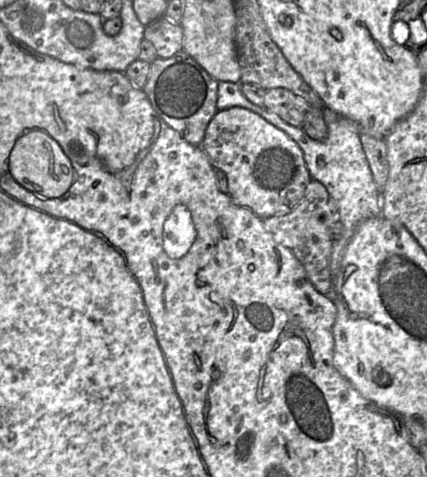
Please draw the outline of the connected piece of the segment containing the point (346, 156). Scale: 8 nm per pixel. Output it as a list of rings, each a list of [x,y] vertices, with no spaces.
[[[219,82],[217,109],[226,110],[232,107],[241,107],[250,110],[266,121],[285,132],[301,148],[311,179],[322,183],[330,198],[338,205],[338,219],[343,225],[343,235],[333,241],[330,270],[332,285],[337,291],[337,275],[340,270],[344,251],[358,226],[370,218],[382,216],[382,189],[375,184],[368,166],[361,141],[359,126],[351,119],[341,115],[331,108],[323,108],[323,116],[328,127],[325,140],[311,139],[301,127],[292,126],[283,121],[278,115],[264,107],[251,103],[242,93],[240,83]]]

